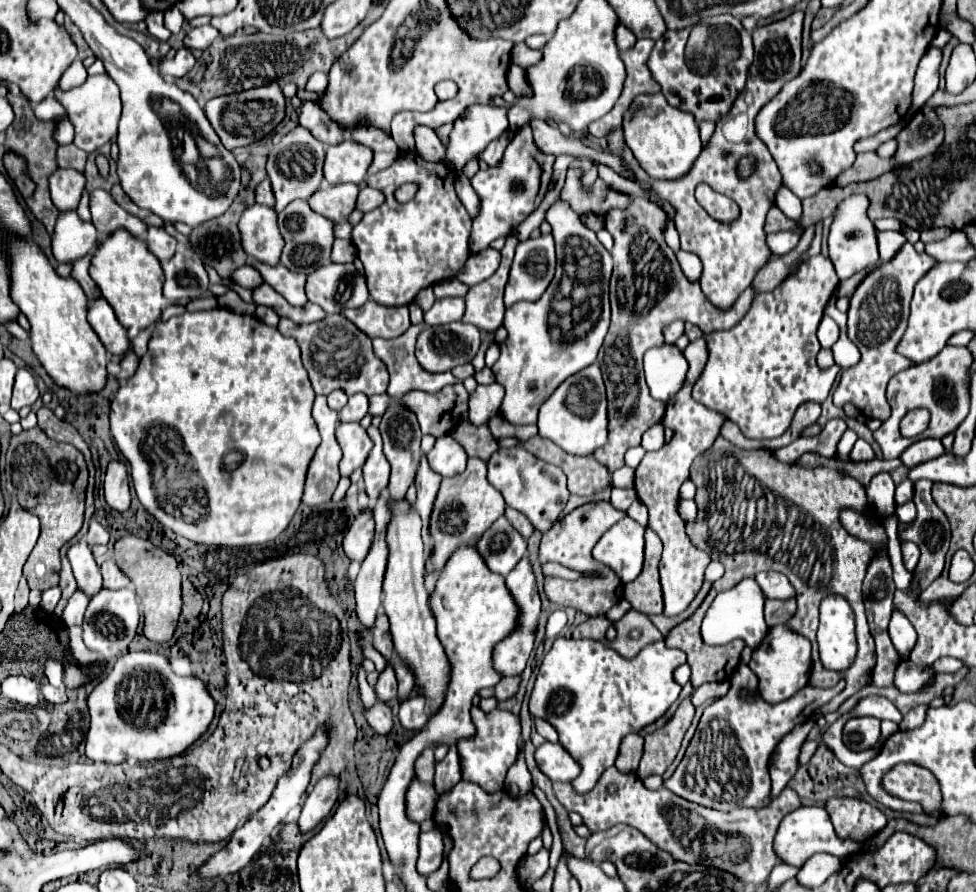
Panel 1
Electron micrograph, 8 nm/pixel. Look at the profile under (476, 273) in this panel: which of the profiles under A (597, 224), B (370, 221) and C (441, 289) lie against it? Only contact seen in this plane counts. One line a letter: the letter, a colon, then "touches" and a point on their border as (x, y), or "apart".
A: apart
B: touches (464, 265)
C: touches (461, 282)

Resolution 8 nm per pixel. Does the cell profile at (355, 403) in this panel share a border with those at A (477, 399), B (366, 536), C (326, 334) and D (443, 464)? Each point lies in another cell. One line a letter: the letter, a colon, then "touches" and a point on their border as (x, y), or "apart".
A: apart
B: apart
C: touches (360, 392)
D: apart

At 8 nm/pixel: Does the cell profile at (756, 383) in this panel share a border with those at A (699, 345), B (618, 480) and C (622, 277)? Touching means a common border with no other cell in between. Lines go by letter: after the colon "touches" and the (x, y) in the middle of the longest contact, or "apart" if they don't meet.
A: touches (707, 360)
B: apart
C: touches (736, 323)

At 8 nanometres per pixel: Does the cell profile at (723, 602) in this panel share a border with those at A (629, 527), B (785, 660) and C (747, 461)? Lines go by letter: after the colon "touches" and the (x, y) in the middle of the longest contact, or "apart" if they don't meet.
A: apart
B: touches (762, 641)
C: touches (709, 608)

